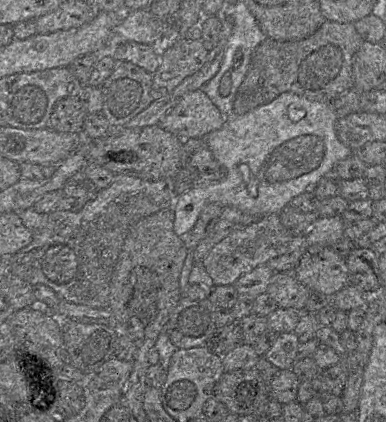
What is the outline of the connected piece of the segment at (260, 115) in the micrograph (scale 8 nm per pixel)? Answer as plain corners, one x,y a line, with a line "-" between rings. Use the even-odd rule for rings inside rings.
291,92
282,93
273,101
262,104
244,115
226,117
225,124
220,129
203,138
214,158
226,169
226,174
219,181
198,185
176,196
172,206
176,235
186,238
203,208
211,203
234,207
244,213
263,217
279,214
294,197
306,191
313,191
313,187
322,178
333,172
339,161
353,154
353,151
337,138
337,119
331,102
318,102

